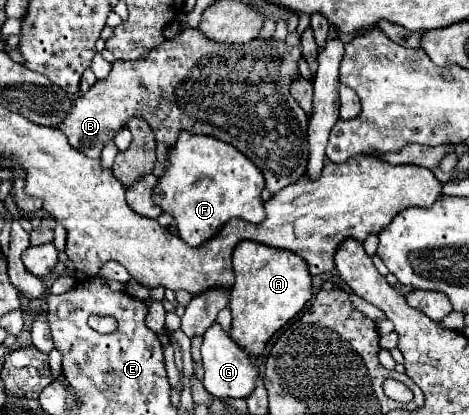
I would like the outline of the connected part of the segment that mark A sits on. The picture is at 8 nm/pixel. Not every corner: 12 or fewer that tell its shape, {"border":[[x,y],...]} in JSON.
{"border":[[236,246],[230,338],[260,356],[312,298],[298,254]]}

